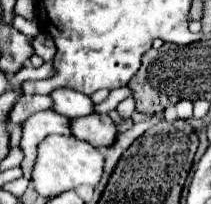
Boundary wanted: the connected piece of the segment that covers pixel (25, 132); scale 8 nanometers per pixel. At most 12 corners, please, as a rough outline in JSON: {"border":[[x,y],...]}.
{"border":[[40,111],[22,125],[24,177],[30,179],[44,137],[72,135],[70,119]]}

